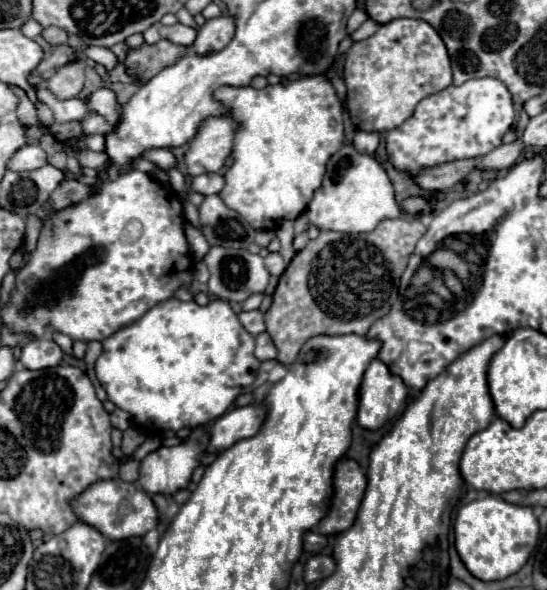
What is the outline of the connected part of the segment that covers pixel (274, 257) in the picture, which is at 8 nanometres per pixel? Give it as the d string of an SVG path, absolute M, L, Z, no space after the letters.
M266 253L266 267L272 275L280 275L284 271L284 261L280 257L280 253Z

